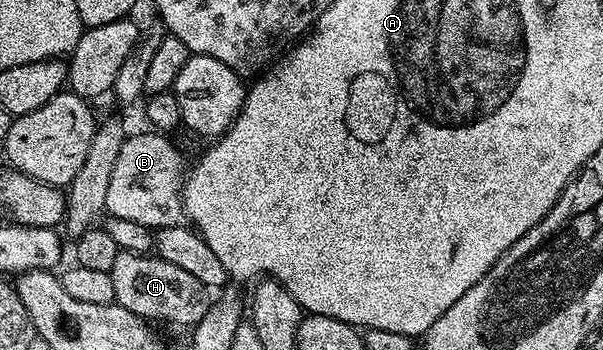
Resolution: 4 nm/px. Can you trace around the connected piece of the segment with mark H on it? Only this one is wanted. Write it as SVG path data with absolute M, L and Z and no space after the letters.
M129 249L118 251L115 255L115 267L109 272L114 283L129 281L129 286L118 287L113 296L116 304L127 307L137 317L170 321L173 325L197 326L206 315L211 302L210 286L199 283L195 275L167 263L163 258L148 253L133 253Z

